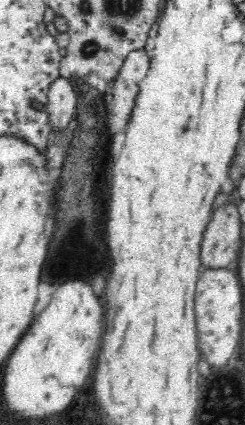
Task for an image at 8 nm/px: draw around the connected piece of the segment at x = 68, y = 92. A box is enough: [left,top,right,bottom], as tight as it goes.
[46,76,78,129]

